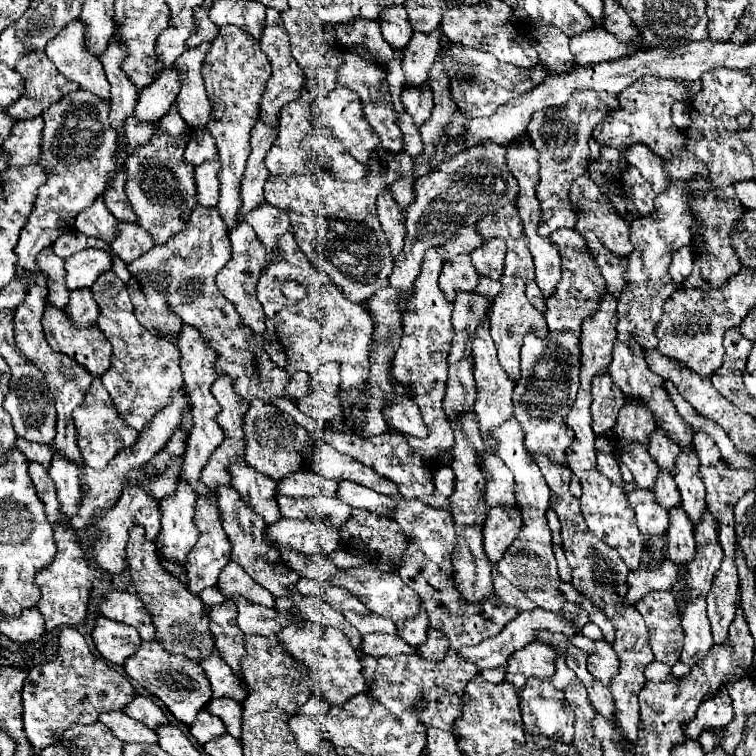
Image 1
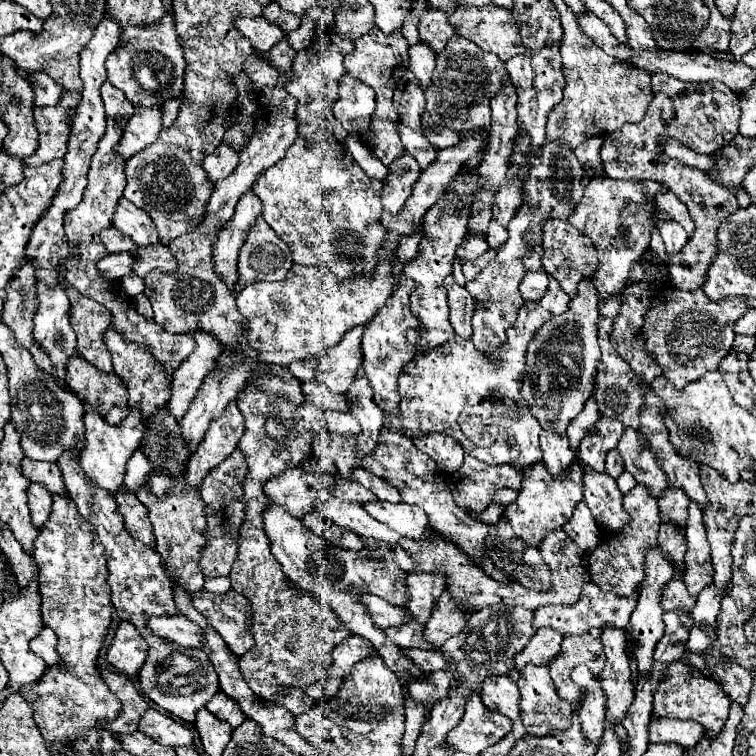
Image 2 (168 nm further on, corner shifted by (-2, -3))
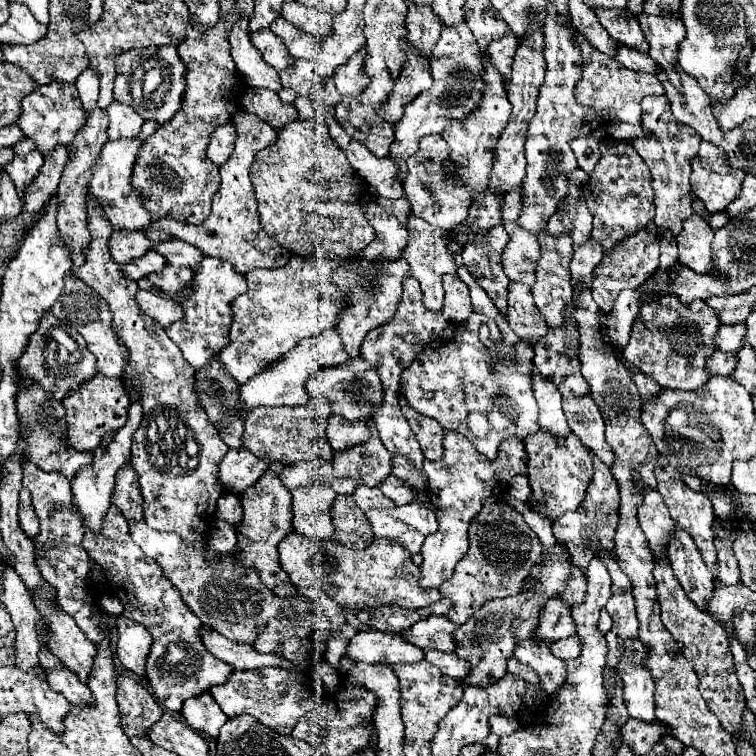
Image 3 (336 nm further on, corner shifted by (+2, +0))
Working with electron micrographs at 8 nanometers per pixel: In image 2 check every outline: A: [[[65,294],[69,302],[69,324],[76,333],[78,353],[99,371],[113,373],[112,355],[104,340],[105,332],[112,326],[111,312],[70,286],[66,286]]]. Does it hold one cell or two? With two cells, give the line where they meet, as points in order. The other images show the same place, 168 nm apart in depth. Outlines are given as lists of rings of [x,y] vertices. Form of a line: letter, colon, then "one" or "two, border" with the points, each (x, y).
A: one

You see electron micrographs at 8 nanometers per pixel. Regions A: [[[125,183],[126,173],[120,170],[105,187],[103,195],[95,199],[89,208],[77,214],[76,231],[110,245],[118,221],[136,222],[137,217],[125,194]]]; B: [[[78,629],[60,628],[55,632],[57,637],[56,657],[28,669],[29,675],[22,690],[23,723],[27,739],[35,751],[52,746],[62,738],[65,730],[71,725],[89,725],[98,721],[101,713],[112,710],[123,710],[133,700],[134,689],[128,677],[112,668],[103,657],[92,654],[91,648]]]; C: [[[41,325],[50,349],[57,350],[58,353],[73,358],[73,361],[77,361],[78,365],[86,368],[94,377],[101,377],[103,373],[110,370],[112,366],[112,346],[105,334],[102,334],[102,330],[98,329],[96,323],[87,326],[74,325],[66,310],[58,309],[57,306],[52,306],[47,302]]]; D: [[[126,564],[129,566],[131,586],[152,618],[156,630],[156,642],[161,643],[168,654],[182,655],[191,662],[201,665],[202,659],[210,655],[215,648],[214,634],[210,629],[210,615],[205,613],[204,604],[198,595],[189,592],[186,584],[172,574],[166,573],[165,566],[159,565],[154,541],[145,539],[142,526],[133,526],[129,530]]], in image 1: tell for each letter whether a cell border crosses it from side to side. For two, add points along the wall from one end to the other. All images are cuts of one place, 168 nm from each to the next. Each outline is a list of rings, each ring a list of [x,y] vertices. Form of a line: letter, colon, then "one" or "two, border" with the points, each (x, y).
A: two, border (102, 196), (104, 204), (117, 221)
B: one
C: one
D: one

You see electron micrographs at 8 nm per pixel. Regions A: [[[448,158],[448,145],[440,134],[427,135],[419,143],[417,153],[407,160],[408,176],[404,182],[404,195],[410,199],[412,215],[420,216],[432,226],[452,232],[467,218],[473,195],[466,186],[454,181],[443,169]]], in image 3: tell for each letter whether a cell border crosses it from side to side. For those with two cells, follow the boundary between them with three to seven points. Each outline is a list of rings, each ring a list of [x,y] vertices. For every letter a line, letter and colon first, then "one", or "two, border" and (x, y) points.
A: one

